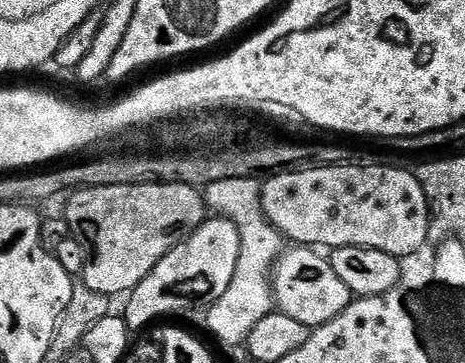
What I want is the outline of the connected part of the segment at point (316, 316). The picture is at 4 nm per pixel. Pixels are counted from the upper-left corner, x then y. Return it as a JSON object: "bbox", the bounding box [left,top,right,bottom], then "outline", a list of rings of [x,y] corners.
{"bbox":[269,246,353,330],"outline":[[[311,246],[288,247],[275,263],[269,279],[278,311],[289,314],[289,318],[297,318],[297,322],[312,330],[325,322],[333,322],[353,299],[349,286],[337,278],[337,270],[333,270],[330,259]]]}

